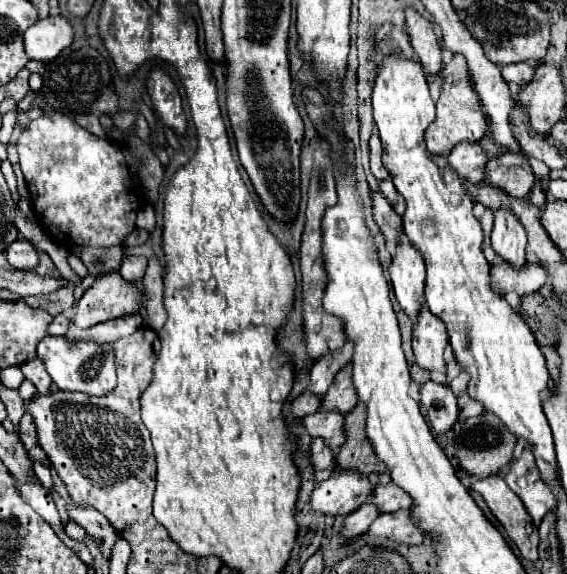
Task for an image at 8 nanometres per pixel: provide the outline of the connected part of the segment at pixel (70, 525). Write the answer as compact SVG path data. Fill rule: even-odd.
M69 519L67 524L65 525L65 533L71 537L71 539L77 539L77 541L83 541L85 537L87 537L87 533L85 533L85 529L83 527L79 527L73 519Z

